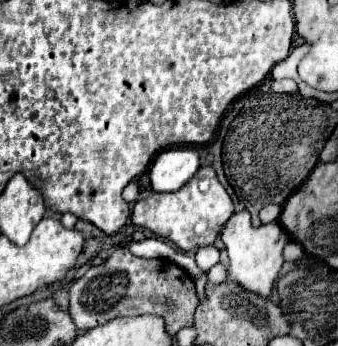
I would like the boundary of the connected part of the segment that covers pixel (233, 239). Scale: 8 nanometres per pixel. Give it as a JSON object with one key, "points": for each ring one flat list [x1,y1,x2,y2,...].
{"points":[[240,211,228,219,220,237,222,237,222,243,226,245,226,251,230,257,228,279,238,281,244,289,248,289,260,297,268,297,274,287,274,281,278,279,280,267,284,263,282,251,284,251,286,243,290,241,290,235,284,231,284,227,278,221,272,221,266,225,262,223,260,227,252,227,248,211]]}

